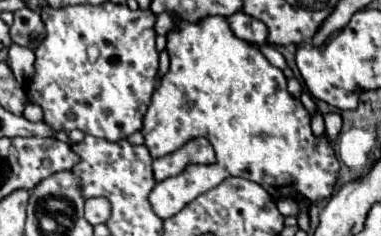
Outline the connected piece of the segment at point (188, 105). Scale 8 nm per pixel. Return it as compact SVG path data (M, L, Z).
M207 18L207 22L199 22L199 26L187 26L187 22L181 20L181 30L167 34L167 52L171 66L153 92L151 104L143 118L141 132L145 136L145 146L153 158L159 158L175 152L185 142L203 136L213 144L217 162L209 166L189 166L183 174L179 174L179 178L167 178L155 184L149 194L149 202L161 220L175 216L199 194L215 188L219 182L223 182L223 178L229 176L243 176L251 182L257 182L273 200L307 198L317 202L331 196L339 170L333 146L325 134L313 134L311 114L305 110L301 100L289 94L283 72L271 66L255 46L235 38L231 30L227 30L225 18Z

